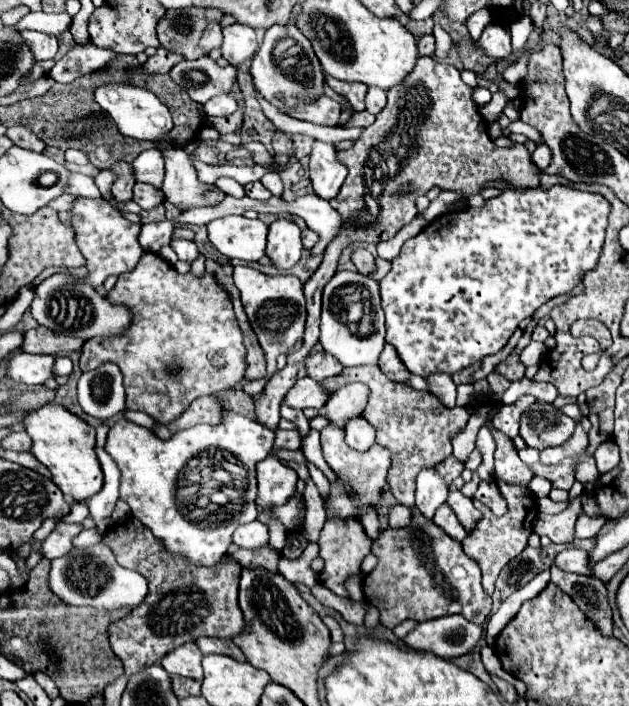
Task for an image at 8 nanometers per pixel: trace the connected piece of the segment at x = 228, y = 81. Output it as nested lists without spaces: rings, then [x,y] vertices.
[[[201,56],[197,60],[179,62],[169,74],[191,96],[191,100],[205,104],[213,96],[231,92],[235,72],[233,66],[221,68],[209,56]]]

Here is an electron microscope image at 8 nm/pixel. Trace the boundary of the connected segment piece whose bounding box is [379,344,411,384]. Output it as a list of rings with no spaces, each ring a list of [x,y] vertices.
[[[385,344],[383,352],[379,356],[379,368],[393,382],[401,382],[401,384],[409,382],[411,374],[407,372],[407,368],[403,368],[403,362],[399,360],[399,356],[395,354],[395,348],[391,348],[391,344]]]

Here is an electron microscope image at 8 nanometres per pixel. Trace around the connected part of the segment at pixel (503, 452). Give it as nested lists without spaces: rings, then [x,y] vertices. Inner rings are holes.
[[[493,430],[493,436],[497,442],[497,450],[494,455],[494,481],[509,504],[509,512],[505,516],[497,518],[497,516],[493,516],[493,512],[489,508],[485,508],[485,504],[475,500],[475,508],[479,508],[483,512],[483,518],[479,520],[477,528],[463,540],[463,552],[469,558],[477,560],[477,564],[483,572],[483,588],[487,594],[493,594],[495,580],[497,580],[499,572],[503,570],[503,566],[527,548],[527,540],[533,532],[533,522],[537,516],[537,500],[535,500],[533,492],[529,490],[529,482],[533,480],[535,474],[531,472],[531,468],[527,464],[523,464],[519,460],[517,448],[513,446],[513,440],[509,436],[505,436],[503,432],[497,432],[497,430]]]

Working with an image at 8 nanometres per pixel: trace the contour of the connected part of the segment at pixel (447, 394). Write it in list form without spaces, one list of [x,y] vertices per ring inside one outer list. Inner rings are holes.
[[[435,374],[427,378],[429,382],[429,390],[449,408],[455,406],[455,384],[451,380],[451,376],[447,374]]]

